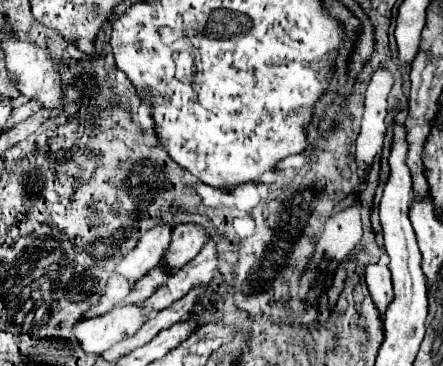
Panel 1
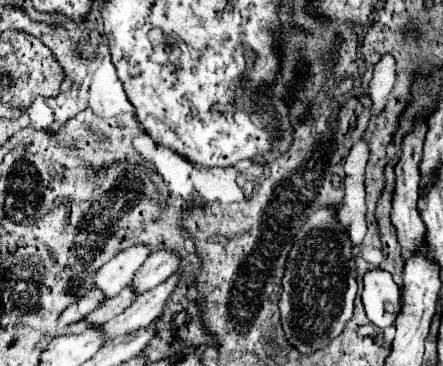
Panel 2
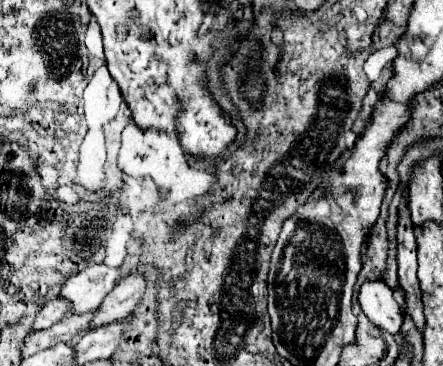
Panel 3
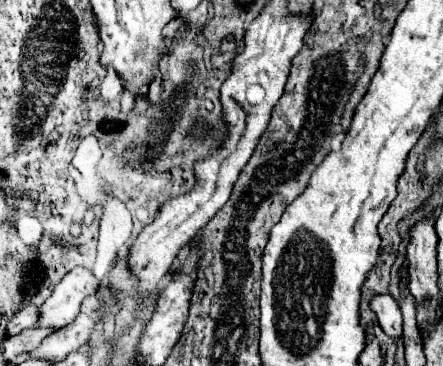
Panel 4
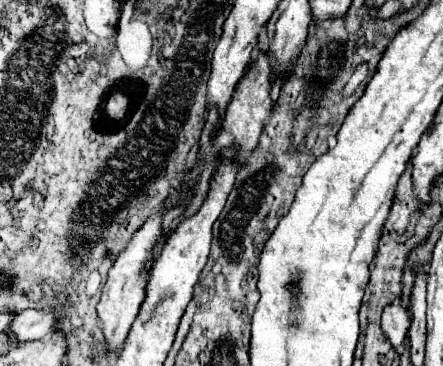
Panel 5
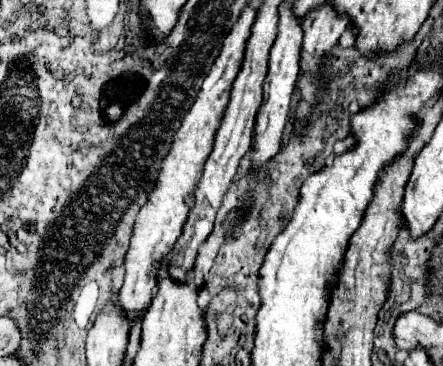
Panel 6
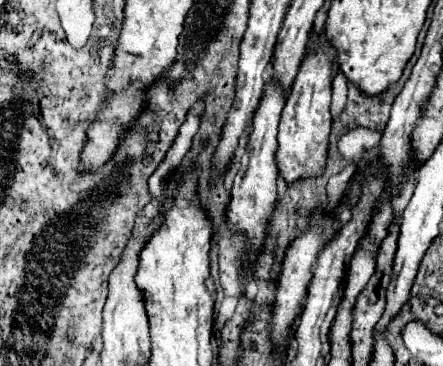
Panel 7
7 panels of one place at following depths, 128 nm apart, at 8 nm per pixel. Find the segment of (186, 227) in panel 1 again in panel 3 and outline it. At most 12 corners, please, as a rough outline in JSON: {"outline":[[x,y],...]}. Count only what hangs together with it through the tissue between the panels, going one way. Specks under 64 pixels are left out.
{"outline":[[144,276],[120,280],[94,314],[90,330],[124,320],[144,294]]}

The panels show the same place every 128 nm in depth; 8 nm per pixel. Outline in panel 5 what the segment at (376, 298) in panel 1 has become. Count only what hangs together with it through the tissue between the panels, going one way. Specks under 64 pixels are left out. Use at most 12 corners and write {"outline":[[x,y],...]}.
{"outline":[[388,304],[382,330],[392,346],[404,344],[412,316],[402,306]]}

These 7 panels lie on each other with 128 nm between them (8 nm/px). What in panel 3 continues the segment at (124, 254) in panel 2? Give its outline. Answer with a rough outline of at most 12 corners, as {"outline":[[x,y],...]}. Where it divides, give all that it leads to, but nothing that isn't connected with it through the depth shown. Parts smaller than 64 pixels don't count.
{"outline":[[92,264],[58,294],[68,314],[96,310],[120,280],[118,268]]}

